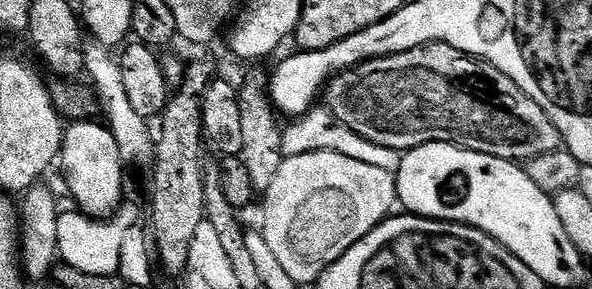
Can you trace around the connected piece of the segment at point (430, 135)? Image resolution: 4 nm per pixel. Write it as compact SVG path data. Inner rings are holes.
M426 43L424 46L411 51L396 53L395 55L382 55L378 59L369 59L367 63L361 63L352 69L342 71L326 84L324 106L327 111L333 113L339 123L352 129L352 133L364 137L364 141L372 141L376 145L387 147L399 153L411 151L414 147L422 147L425 143L451 143L457 147L472 148L476 153L484 153L492 157L525 161L540 157L544 153L552 153L563 146L562 135L556 129L556 125L552 125L548 113L544 113L544 109L540 109L540 105L536 105L536 101L532 101L532 97L528 97L528 93L524 93L524 89L520 89L520 85L516 85L516 81L512 81L512 77L500 73L500 69L496 69L491 63L479 61L475 56L466 55L460 49L447 43Z

